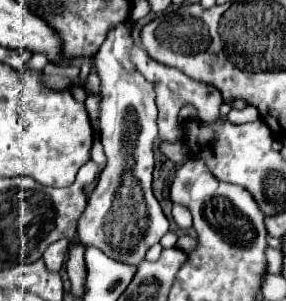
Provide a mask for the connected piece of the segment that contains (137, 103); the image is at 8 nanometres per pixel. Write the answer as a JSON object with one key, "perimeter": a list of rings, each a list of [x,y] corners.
{"perimeter":[[[122,23],[110,29],[94,57],[96,73],[100,77],[100,139],[108,161],[78,219],[78,237],[86,247],[98,247],[112,259],[138,265],[146,251],[168,233],[170,223],[152,193],[152,149],[158,135],[154,87],[134,71],[134,65],[128,59],[128,47],[132,45],[128,27],[128,23]]]}

